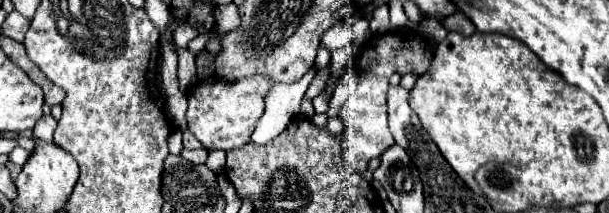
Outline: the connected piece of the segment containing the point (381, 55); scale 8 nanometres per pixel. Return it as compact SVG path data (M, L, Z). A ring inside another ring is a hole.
M399 27L399 31L387 31L367 41L367 45L359 55L359 65L355 69L355 79L357 79L355 91L339 111L339 119L345 125L343 155L353 171L365 171L369 159L379 157L387 147L395 143L387 127L389 77L393 73L399 75L414 73L421 76L429 69L431 57L433 57L431 41L421 31L411 27Z

